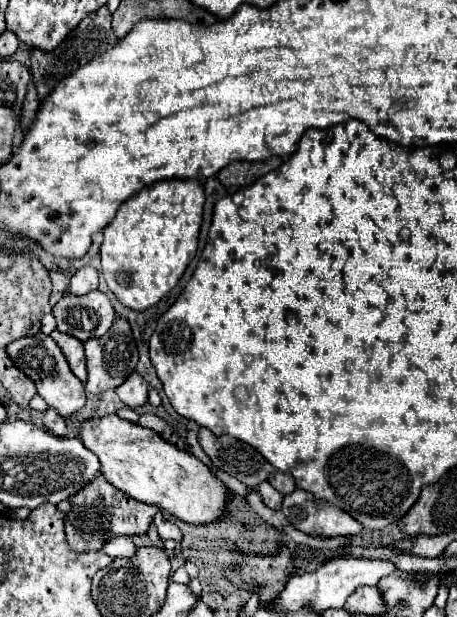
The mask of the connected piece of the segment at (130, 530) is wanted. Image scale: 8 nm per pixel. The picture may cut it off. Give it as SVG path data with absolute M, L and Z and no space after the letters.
M102 474L94 478L94 482L88 482L82 486L70 502L70 512L64 516L64 532L66 532L66 542L74 552L100 552L102 544L112 540L114 536L144 536L154 520L154 514L160 510L158 506L138 502L124 492L118 492Z

